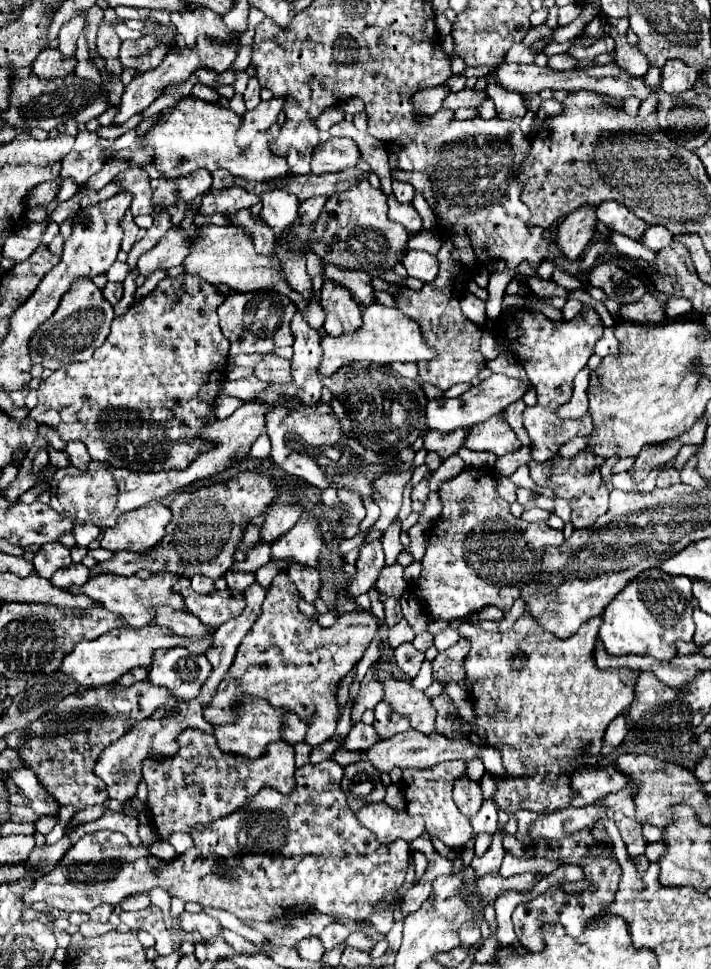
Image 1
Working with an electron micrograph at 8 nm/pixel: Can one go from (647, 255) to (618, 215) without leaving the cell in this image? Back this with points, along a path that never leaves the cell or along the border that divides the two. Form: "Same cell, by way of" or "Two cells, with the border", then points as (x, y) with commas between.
Two cells, with the border (613, 233), (620, 233), (621, 235), (631, 238), (632, 240), (636, 240), (636, 242), (641, 242)

